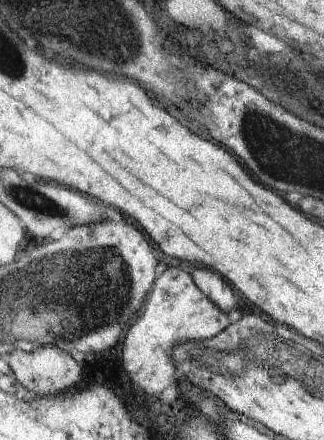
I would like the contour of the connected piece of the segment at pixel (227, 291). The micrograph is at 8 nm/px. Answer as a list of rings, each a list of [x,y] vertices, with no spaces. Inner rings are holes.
[[[196,268],[194,280],[196,280],[196,284],[200,284],[201,289],[204,288],[205,293],[208,292],[208,296],[212,296],[213,301],[216,300],[216,304],[220,304],[220,308],[224,308],[224,312],[230,312],[236,306],[234,288],[218,272],[206,270],[206,268]]]

